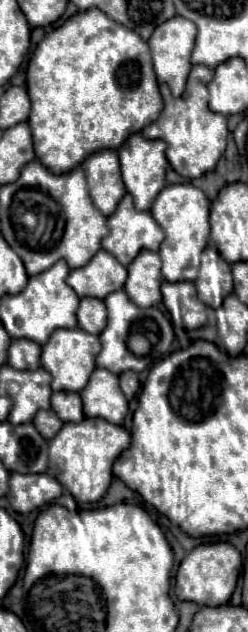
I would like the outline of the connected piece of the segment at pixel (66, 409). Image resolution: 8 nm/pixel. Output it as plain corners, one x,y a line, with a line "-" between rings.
53,392
51,408
63,418
63,422
81,422
85,418
77,392

